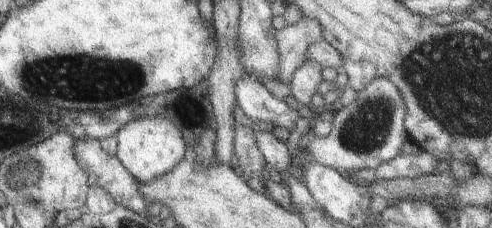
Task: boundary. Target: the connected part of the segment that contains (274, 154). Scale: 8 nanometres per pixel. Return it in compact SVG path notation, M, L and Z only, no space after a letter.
M252 124L248 127L253 131L258 150L262 153L266 164L283 175L286 174L286 170L295 159L288 154L285 143L277 139L272 132L264 133L264 131L258 131L258 129L255 131Z

